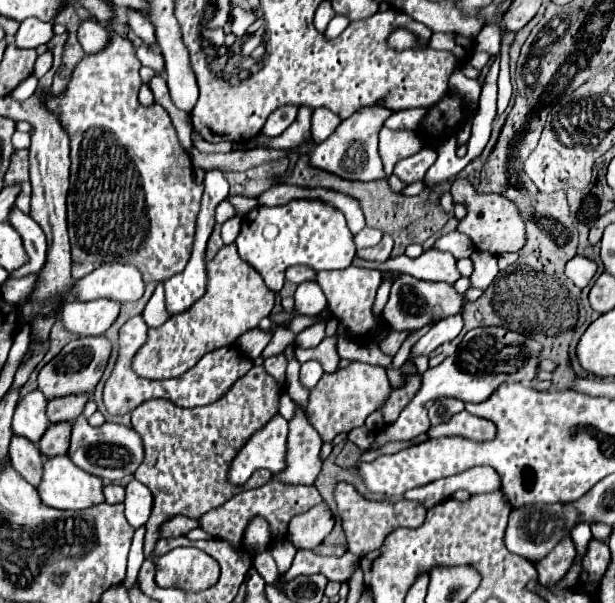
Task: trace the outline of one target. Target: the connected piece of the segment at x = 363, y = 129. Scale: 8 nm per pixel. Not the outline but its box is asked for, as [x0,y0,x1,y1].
[310,108,390,182]

